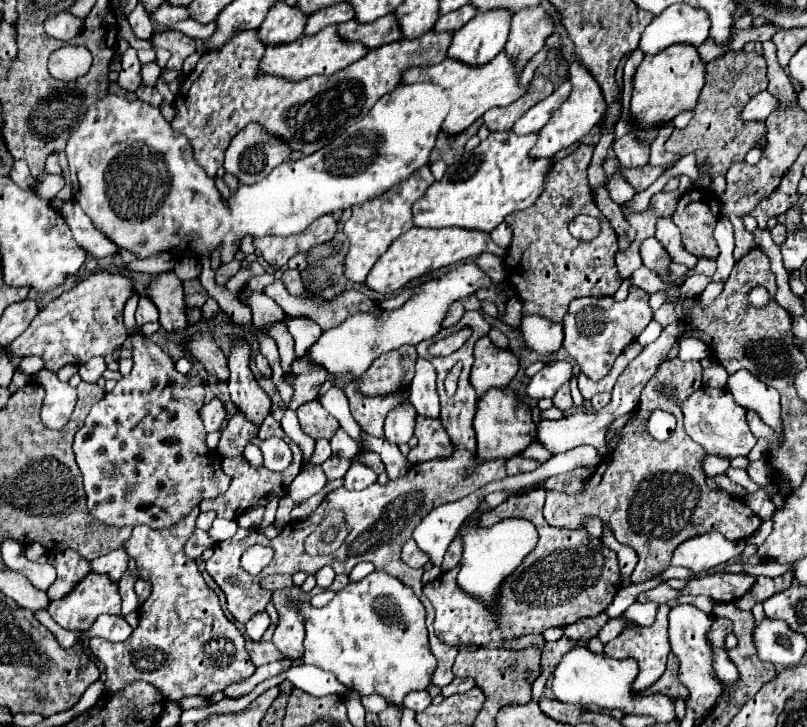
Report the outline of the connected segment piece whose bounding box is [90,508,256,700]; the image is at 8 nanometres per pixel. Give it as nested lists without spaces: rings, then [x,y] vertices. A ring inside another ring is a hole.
[[[194,508],[186,520],[182,520],[176,528],[170,528],[168,532],[156,532],[144,526],[136,526],[128,544],[124,544],[128,554],[136,560],[138,578],[150,582],[152,594],[140,606],[140,624],[130,634],[130,638],[118,644],[108,642],[104,638],[90,640],[90,648],[94,656],[98,656],[106,666],[106,692],[120,690],[128,680],[148,680],[150,684],[156,684],[160,692],[164,692],[166,700],[182,700],[186,696],[212,696],[214,692],[222,692],[230,684],[242,682],[254,674],[256,666],[250,662],[250,656],[244,650],[244,636],[234,626],[234,622],[230,622],[224,616],[218,596],[206,584],[202,572],[198,570],[196,560],[184,554],[184,544],[196,530],[198,514],[200,508]],[[212,640],[214,640],[214,648],[210,650],[208,644]]]

